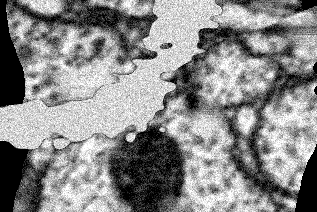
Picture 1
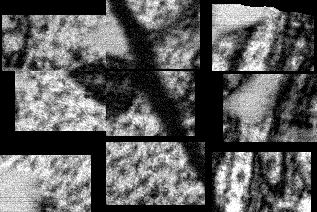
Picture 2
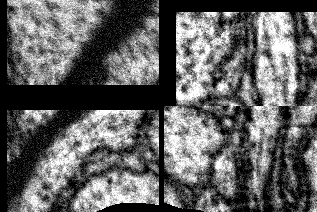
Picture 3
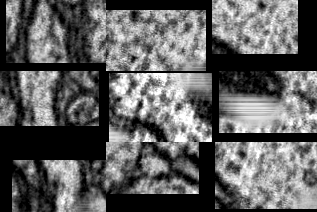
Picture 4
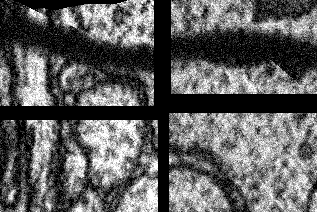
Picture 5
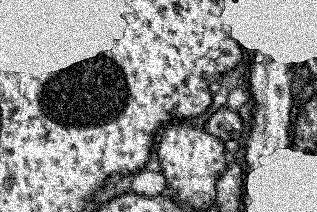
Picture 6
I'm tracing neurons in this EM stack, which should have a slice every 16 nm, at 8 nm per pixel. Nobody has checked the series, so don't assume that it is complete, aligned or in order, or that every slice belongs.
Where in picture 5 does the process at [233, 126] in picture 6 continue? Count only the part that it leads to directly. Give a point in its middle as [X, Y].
[76, 77]

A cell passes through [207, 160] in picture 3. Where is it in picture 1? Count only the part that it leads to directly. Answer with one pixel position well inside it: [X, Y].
[229, 74]

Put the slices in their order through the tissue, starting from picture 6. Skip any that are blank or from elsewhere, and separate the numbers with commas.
6, 2, 1, 4, 5, 3

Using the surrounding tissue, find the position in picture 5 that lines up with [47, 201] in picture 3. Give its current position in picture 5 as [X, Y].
[251, 202]

